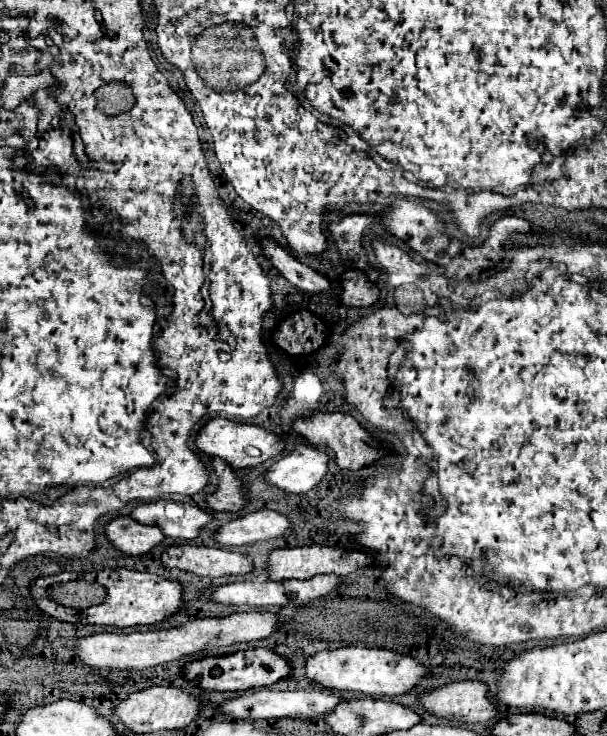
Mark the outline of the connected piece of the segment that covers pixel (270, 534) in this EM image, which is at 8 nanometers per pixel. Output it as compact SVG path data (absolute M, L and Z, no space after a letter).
M254 511L244 517L232 519L224 527L216 531L216 541L226 547L238 547L238 545L252 545L258 541L278 539L284 537L292 529L292 523L286 515L278 511Z

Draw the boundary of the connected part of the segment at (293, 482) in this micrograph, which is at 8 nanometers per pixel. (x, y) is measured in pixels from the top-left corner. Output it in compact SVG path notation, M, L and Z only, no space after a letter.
M298 445L290 455L266 471L266 481L288 493L306 493L328 473L328 453L312 445Z

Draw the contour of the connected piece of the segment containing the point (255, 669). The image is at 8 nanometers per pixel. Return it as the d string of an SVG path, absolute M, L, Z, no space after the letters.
M248 649L224 657L206 657L202 661L192 661L184 667L186 679L196 679L204 691L246 691L256 687L270 687L282 679L292 677L292 665L288 659L276 655L270 649Z

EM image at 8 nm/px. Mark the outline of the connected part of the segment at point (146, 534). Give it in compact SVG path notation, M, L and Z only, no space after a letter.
M116 517L106 527L108 539L126 555L146 555L164 541L164 533L156 525L140 525L132 517Z

